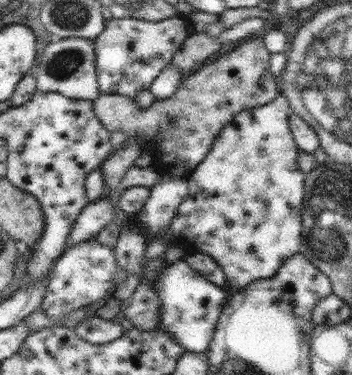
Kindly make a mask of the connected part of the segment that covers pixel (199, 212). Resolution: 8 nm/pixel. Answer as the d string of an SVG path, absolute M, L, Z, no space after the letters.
M279 94L272 102L244 109L234 116L216 136L209 154L186 180L189 194L182 200L171 220L169 234L189 254L204 252L224 269L226 280L234 286L246 286L276 274L286 259L300 250L301 208L305 173L297 164L298 147L290 128L292 114L288 99Z

